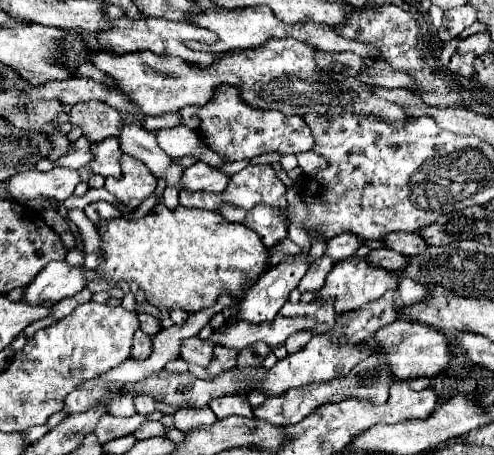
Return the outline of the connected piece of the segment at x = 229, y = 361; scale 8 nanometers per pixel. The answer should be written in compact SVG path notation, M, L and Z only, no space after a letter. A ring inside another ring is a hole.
M214 346L214 358L212 362L208 364L208 372L212 376L218 376L222 372L228 372L236 366L236 358L238 358L238 352L230 350L230 348L222 348L222 346Z

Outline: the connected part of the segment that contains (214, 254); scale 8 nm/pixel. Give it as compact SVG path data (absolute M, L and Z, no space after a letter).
M166 206L154 208L148 216L136 222L128 222L124 218L114 218L98 224L98 234L104 242L106 260L96 268L104 280L134 280L144 292L146 300L154 304L162 312L170 312L174 308L182 308L186 312L198 312L216 302L220 294L230 294L232 298L240 298L244 288L258 280L268 264L268 248L262 244L256 232L246 228L244 224L232 224L220 216L220 212L202 210L202 208L184 208L168 210Z

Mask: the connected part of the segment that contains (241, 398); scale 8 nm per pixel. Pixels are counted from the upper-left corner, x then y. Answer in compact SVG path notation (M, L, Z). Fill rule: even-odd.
M234 392L230 396L214 398L214 400L210 400L210 408L218 418L228 418L228 416L252 418L252 406L242 392Z

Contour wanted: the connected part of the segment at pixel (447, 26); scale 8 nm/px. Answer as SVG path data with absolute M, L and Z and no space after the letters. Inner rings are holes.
M470 4L446 10L444 12L444 24L438 28L440 40L448 42L448 40L456 38L464 28L468 28L470 24L476 22L476 14L478 14L478 10Z

